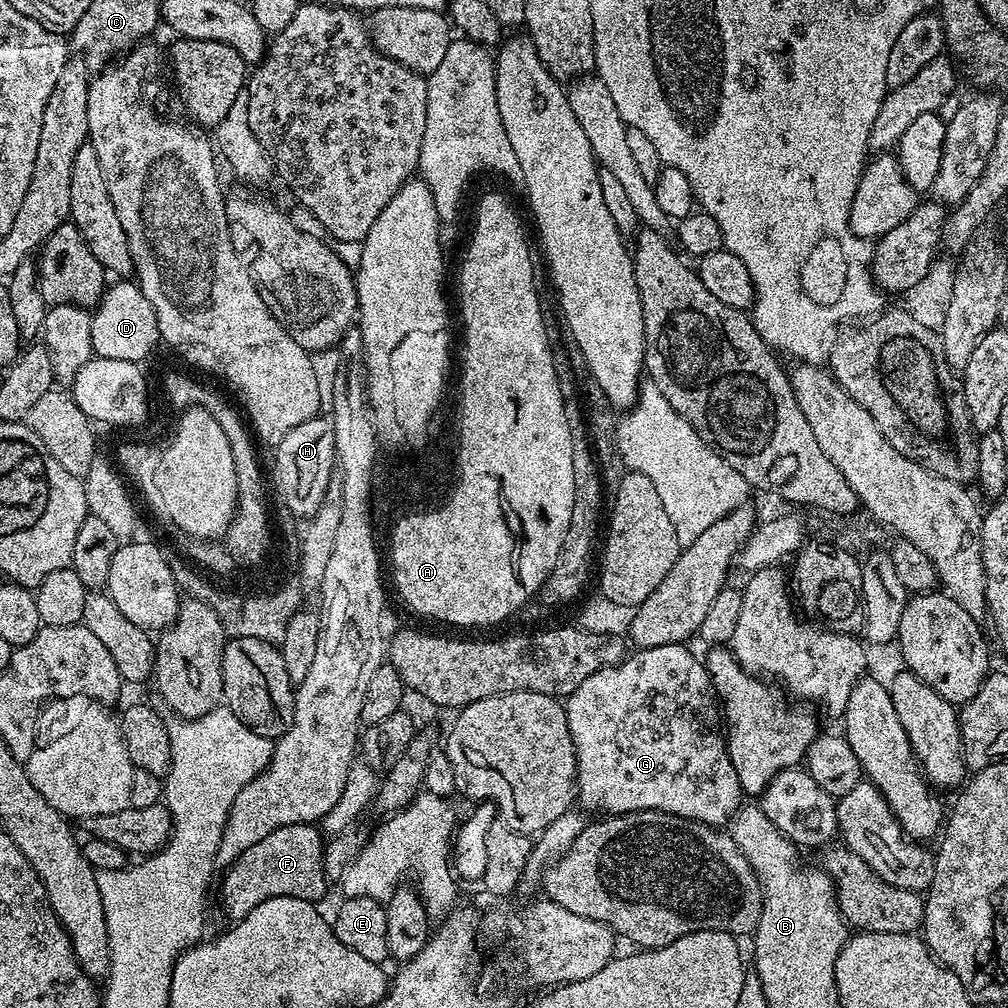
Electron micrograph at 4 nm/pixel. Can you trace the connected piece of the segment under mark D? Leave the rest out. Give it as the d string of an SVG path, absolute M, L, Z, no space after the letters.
M126 278L112 283L91 313L93 353L104 358L143 363L161 341L154 306L143 294L139 283Z

